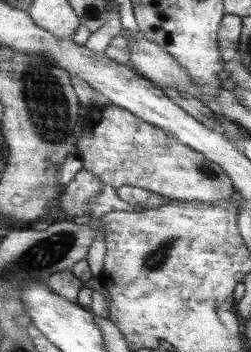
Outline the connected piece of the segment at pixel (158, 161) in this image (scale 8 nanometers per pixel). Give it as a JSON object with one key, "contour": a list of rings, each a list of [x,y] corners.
{"contour":[[[109,104],[101,108],[101,118],[97,118],[97,122],[87,122],[77,140],[77,150],[83,170],[103,178],[105,184],[113,186],[113,190],[119,186],[135,186],[163,200],[201,204],[217,204],[219,200],[235,198],[233,182],[217,164],[205,160],[195,150],[179,144],[167,132],[149,126],[119,106]]]}

